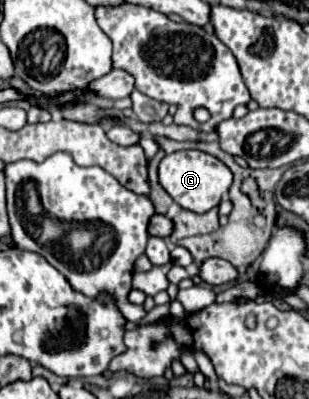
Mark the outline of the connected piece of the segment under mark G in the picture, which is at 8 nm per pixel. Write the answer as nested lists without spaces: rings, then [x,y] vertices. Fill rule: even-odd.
[[[181,150],[167,154],[159,162],[159,182],[165,188],[165,192],[185,210],[191,210],[195,214],[205,214],[211,208],[215,208],[223,194],[229,192],[233,184],[231,170],[215,156],[201,152],[201,150]]]

